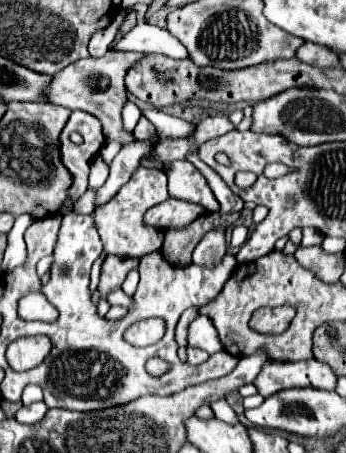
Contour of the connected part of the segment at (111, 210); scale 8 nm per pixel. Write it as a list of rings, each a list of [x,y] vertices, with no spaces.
[[[138,168],[134,176],[124,184],[124,188],[120,188],[110,202],[98,206],[92,214],[102,241],[102,250],[106,254],[116,254],[126,258],[140,258],[142,254],[148,254],[150,250],[160,250],[164,232],[144,226],[142,216],[150,206],[156,206],[158,202],[164,202],[166,198],[168,198],[168,190],[166,190],[164,172]]]

